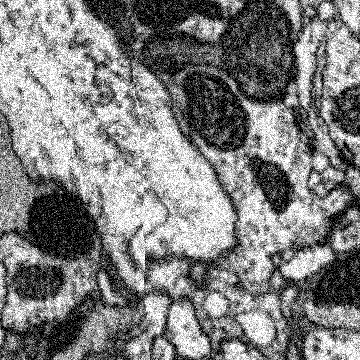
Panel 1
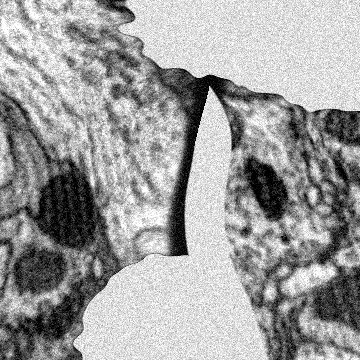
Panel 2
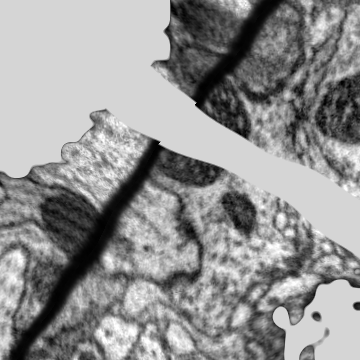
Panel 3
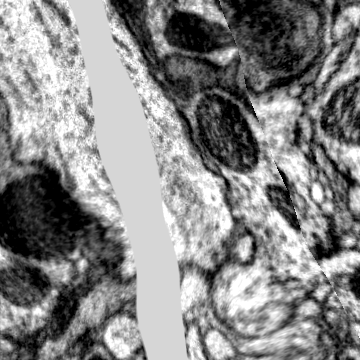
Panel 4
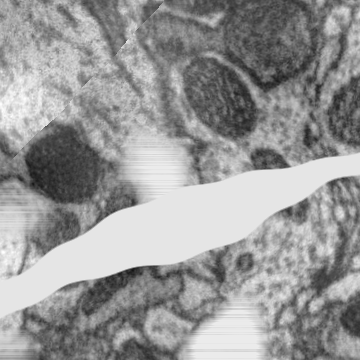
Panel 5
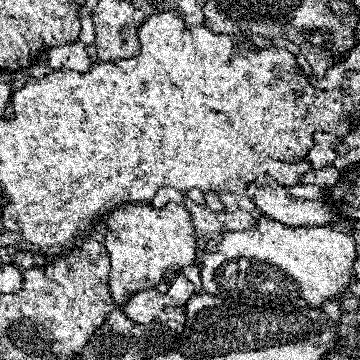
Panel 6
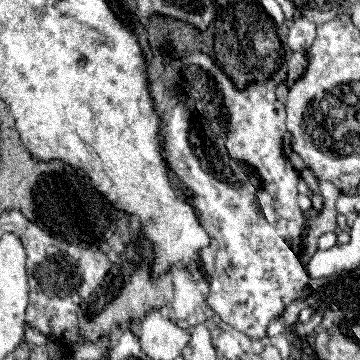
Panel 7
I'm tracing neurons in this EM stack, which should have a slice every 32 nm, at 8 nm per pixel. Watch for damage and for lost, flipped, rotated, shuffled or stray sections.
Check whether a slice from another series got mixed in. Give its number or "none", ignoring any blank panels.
6

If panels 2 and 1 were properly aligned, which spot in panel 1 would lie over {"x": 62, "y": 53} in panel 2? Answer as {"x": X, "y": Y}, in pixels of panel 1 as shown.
{"x": 63, "y": 67}

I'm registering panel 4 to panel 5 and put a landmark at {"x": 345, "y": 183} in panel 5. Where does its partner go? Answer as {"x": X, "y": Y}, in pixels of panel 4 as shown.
{"x": 324, "y": 168}

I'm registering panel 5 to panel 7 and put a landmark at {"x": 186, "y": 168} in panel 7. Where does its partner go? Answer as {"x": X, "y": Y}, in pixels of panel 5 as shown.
{"x": 183, "y": 116}

